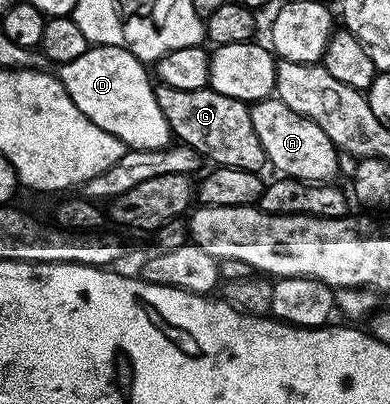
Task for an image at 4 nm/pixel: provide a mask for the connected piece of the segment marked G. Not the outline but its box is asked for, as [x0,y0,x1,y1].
[155,85,268,173]

